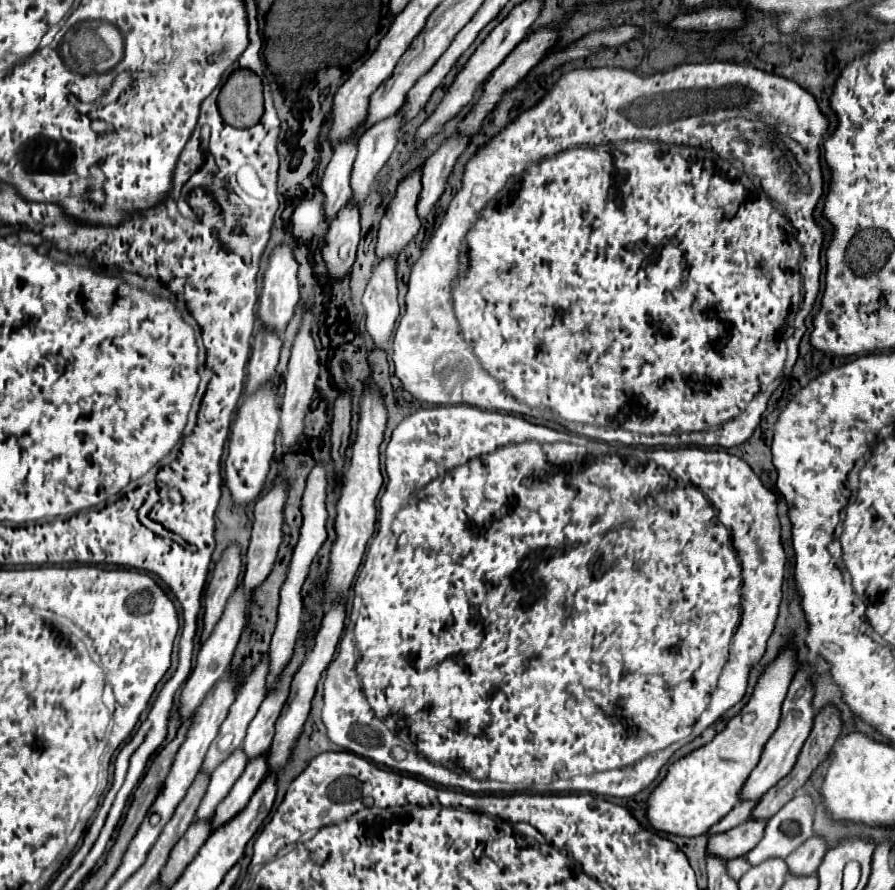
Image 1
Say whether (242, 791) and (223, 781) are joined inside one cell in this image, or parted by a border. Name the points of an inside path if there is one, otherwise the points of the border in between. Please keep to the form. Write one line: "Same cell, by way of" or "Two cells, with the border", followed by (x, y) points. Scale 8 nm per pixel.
Two cells, with the border (210, 821), (215, 815), (217, 806), (229, 795), (231, 788), (233, 788), (235, 782), (245, 771), (248, 761)

